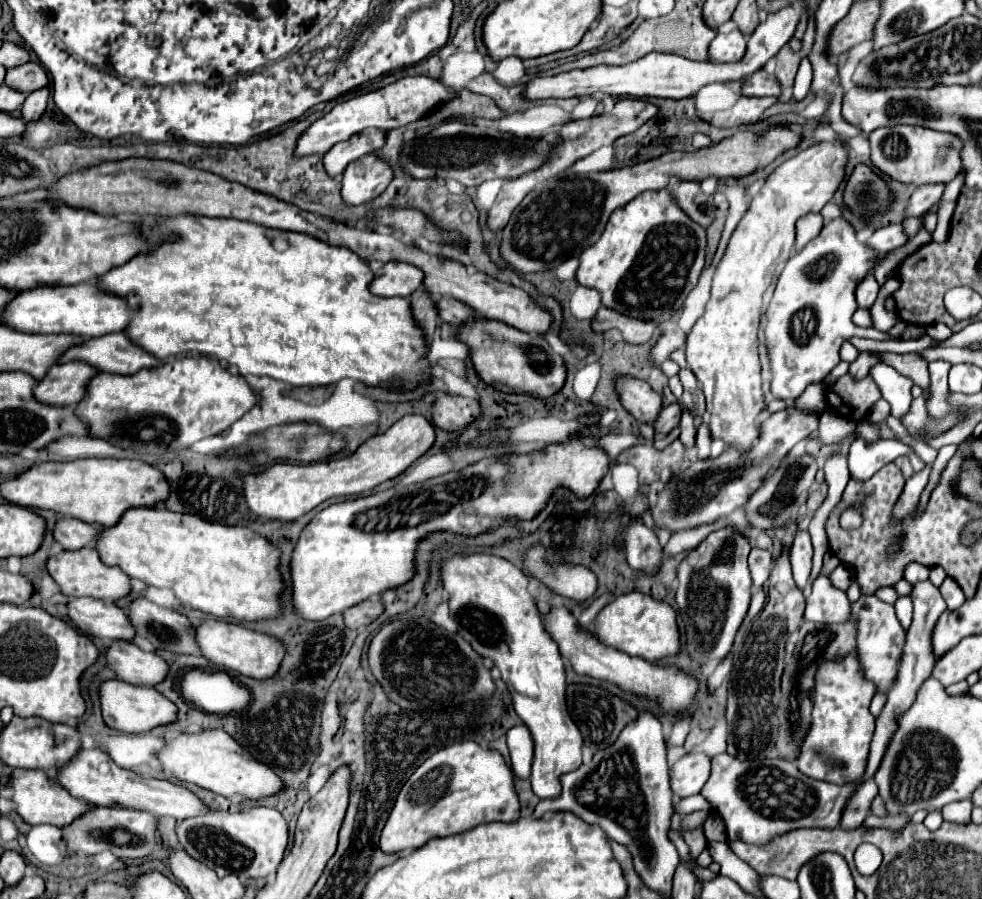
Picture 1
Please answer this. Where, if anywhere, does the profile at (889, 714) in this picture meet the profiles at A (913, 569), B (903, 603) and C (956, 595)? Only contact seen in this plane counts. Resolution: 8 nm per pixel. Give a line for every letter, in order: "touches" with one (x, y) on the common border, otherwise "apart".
A: touches (920, 580)
B: touches (912, 611)
C: touches (943, 598)

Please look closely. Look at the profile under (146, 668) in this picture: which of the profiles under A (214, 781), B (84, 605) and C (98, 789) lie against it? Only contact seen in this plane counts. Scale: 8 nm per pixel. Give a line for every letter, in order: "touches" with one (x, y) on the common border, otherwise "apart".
A: apart
B: touches (121, 638)
C: apart

